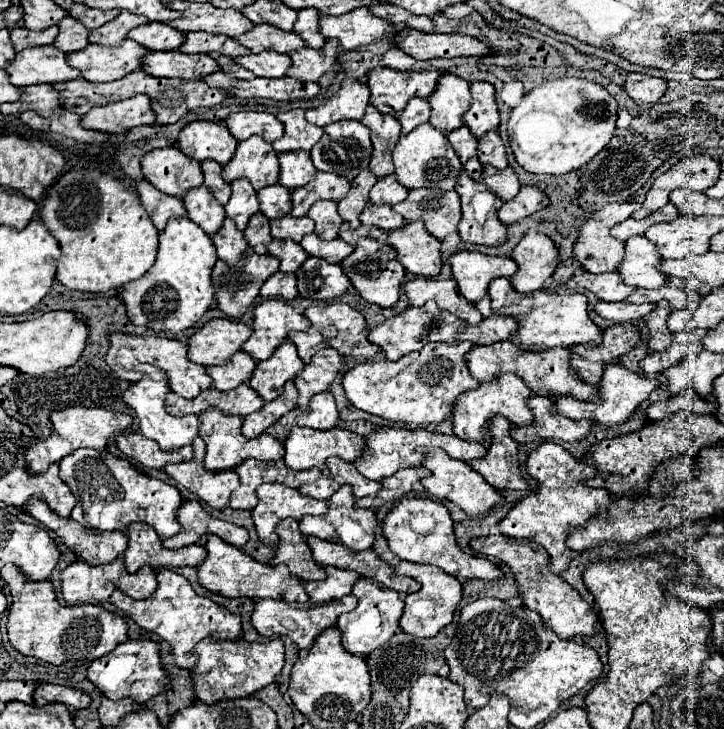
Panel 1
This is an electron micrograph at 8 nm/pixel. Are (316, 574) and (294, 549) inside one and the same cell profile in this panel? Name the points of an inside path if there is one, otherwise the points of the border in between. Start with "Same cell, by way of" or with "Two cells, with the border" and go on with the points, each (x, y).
Same cell, by way of (300, 565)

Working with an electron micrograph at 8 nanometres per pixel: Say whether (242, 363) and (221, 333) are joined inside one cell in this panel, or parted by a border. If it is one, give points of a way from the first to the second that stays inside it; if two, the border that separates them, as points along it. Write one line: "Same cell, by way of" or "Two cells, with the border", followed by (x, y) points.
Two cells, with the border (206, 367), (215, 365), (219, 366), (225, 364), (236, 352), (239, 352), (242, 349)

